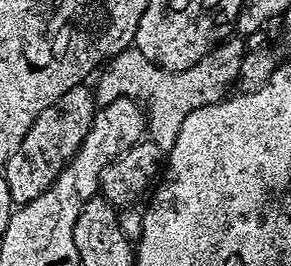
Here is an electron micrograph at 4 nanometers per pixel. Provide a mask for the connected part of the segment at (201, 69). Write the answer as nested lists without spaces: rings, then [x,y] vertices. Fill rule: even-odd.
[[[231,36],[224,42],[211,48],[196,64],[183,70],[165,70],[148,60],[144,52],[136,49],[125,50],[109,59],[97,71],[98,86],[93,87],[98,106],[112,104],[117,98],[133,98],[144,103],[146,112],[146,129],[149,141],[155,142],[161,150],[169,152],[176,144],[176,136],[180,136],[180,126],[188,120],[188,112],[196,112],[212,102],[220,102],[227,97],[226,90],[239,81],[238,73],[241,60],[248,46],[238,36]]]

